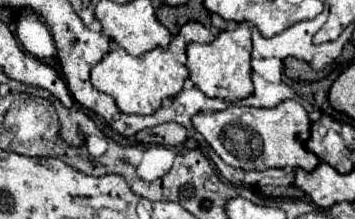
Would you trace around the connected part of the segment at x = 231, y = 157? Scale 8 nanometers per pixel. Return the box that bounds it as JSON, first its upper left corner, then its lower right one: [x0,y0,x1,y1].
[193,101,319,171]

